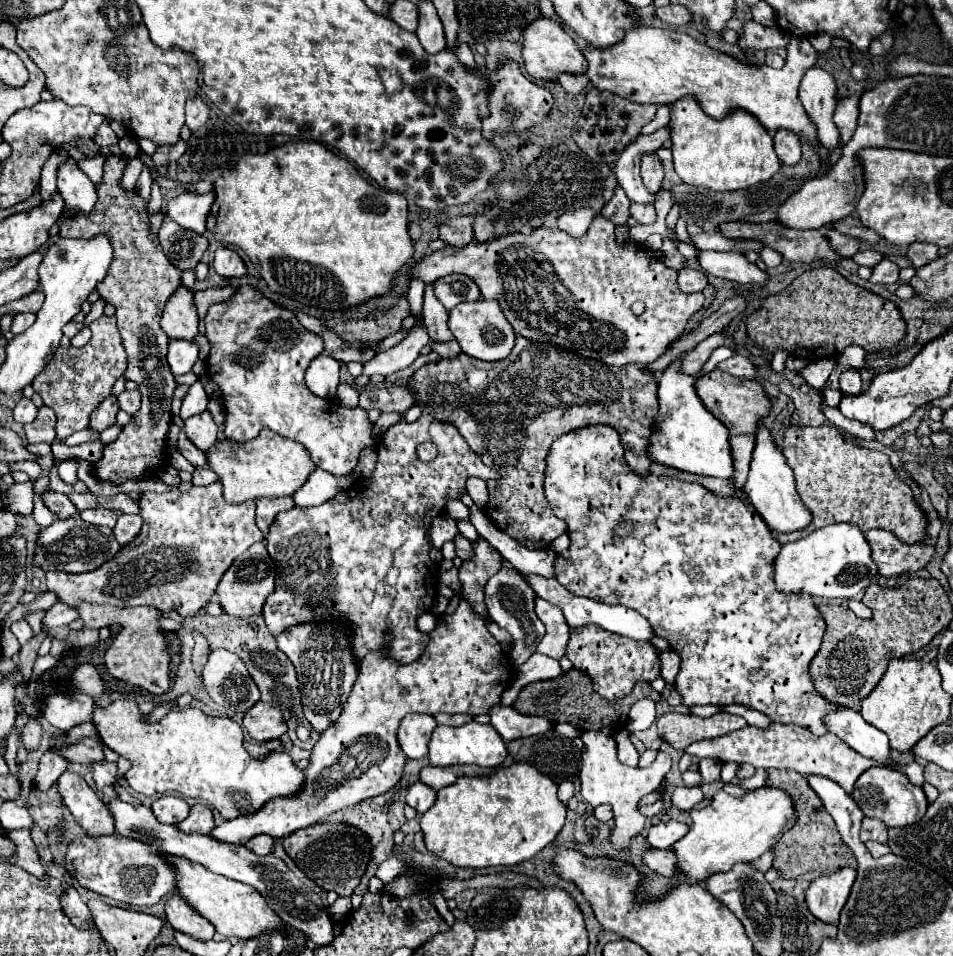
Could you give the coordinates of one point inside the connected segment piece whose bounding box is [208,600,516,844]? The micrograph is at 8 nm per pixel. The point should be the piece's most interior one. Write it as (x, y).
(463, 669)

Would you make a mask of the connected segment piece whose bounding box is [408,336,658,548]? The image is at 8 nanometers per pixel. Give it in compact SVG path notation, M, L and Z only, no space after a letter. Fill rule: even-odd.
M516 338L516 346L512 354L500 362L482 362L466 354L458 354L456 358L442 358L440 362L424 364L408 382L408 388L414 390L416 404L424 410L424 414L432 414L442 422L452 422L458 432L464 436L472 450L478 450L482 462L500 474L500 484L488 484L490 502L486 512L496 522L500 530L508 536L524 544L526 548L548 548L554 538L566 532L564 520L556 518L550 510L550 504L544 496L544 468L546 454L554 442L554 438L588 424L610 424L620 430L622 446L626 450L626 460L640 476L648 474L650 458L648 458L648 440L654 430L654 418L658 414L658 382L656 378L636 366L626 364L620 368L604 366L604 362L596 362L592 358L578 356L568 350L560 350L560 346L548 346L544 342L532 342L526 338ZM474 404L490 410L486 420L478 420L474 414ZM508 452L514 452L514 462L506 460Z

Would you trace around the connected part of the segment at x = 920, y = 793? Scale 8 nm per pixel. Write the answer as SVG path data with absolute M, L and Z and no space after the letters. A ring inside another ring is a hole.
M876 766L876 768L866 770L856 780L852 798L856 800L856 804L860 806L864 816L878 818L888 828L916 824L926 814L926 808L928 808L928 800L926 800L924 790L920 786L914 786L902 770L894 770L894 768L886 768L886 766Z

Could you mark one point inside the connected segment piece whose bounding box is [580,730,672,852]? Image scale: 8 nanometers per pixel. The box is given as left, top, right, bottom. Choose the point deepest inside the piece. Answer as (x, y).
(604, 780)

